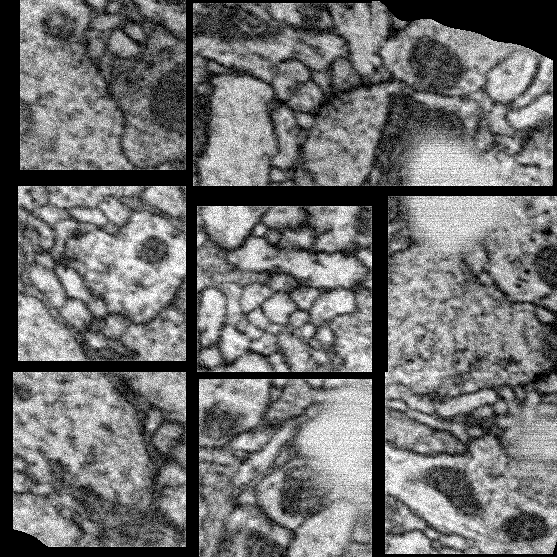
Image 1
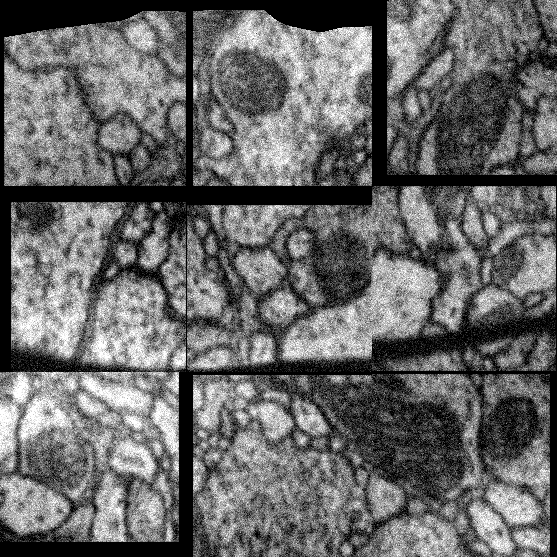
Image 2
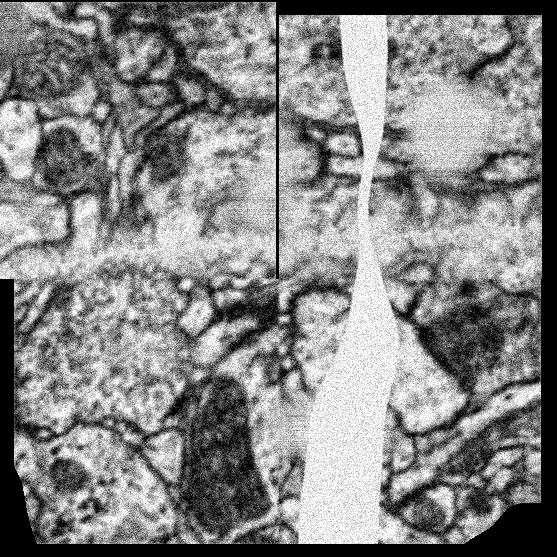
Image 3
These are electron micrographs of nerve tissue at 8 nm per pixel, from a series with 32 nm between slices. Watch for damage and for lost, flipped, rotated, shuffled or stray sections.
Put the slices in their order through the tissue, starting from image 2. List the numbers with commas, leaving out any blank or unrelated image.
2, 3, 1

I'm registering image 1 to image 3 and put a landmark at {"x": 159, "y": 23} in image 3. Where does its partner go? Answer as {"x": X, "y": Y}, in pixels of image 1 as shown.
{"x": 143, "y": 516}

